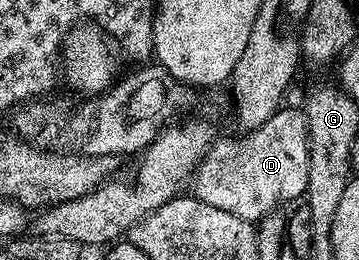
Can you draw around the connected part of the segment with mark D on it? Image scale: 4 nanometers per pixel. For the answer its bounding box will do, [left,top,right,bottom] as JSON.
[191,108,309,224]

